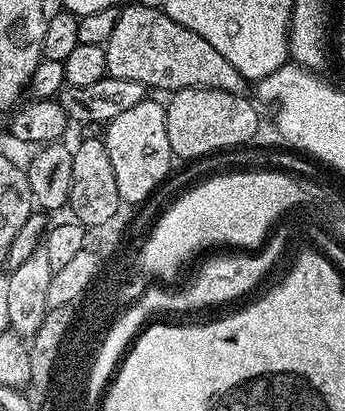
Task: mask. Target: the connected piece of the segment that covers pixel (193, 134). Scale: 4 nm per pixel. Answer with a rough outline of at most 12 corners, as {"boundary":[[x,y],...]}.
{"boundary":[[179,89],[165,105],[174,158],[205,159],[259,128],[248,96]]}

